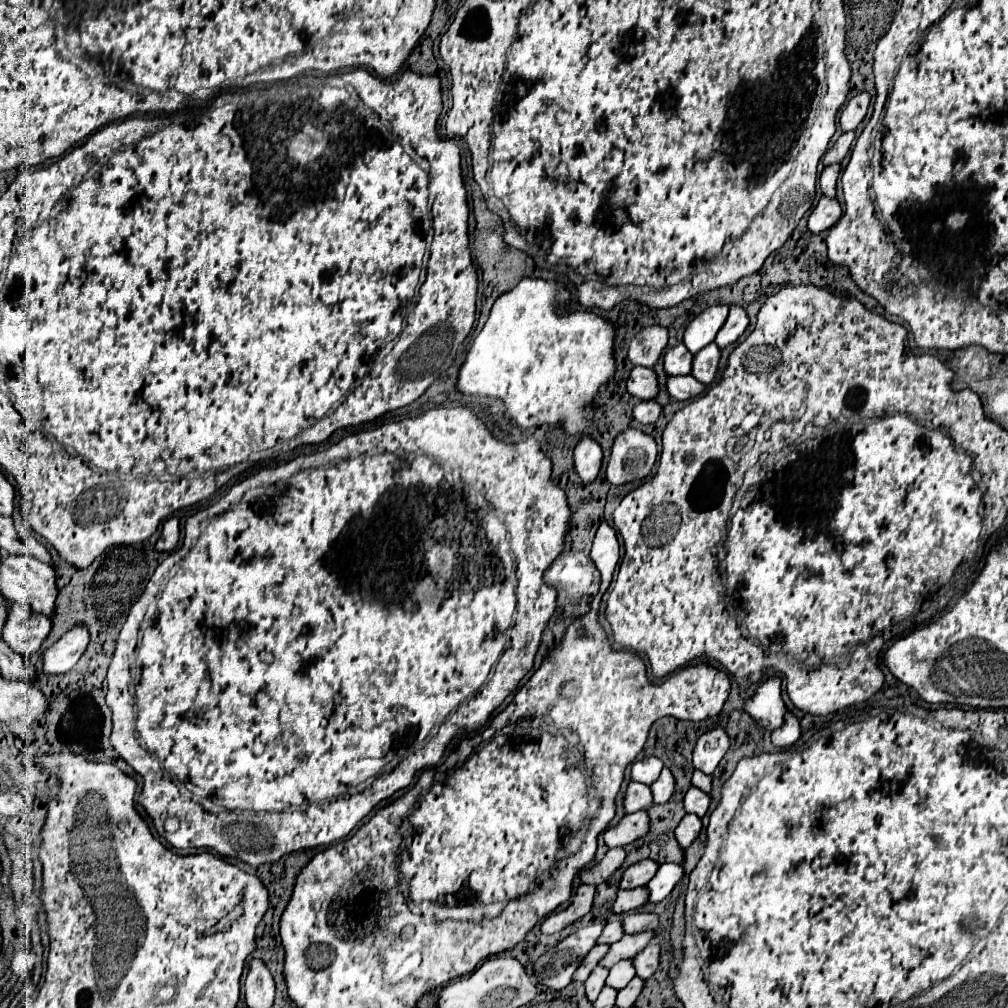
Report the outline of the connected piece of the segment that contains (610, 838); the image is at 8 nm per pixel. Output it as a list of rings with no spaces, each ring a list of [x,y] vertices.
[[[634,812],[634,814],[626,814],[618,826],[610,826],[604,832],[604,842],[608,848],[616,848],[616,846],[626,846],[632,844],[634,840],[646,836],[650,830],[650,816],[648,812]]]

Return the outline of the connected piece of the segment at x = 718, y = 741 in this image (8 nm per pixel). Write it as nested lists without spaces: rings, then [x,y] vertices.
[[[714,728],[706,734],[702,734],[694,748],[694,768],[702,770],[704,774],[712,774],[726,754],[730,746],[730,740],[722,728]]]

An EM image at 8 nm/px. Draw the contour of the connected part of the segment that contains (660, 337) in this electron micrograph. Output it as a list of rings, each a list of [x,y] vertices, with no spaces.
[[[648,326],[632,338],[628,358],[632,360],[632,364],[652,368],[660,360],[666,344],[668,344],[668,330],[664,326]]]

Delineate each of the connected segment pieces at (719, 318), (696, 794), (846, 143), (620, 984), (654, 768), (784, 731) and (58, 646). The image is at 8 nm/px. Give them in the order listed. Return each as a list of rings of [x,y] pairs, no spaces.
[[[710,306],[710,308],[706,308],[700,316],[696,316],[688,324],[688,328],[684,332],[684,346],[692,354],[700,352],[704,346],[714,342],[718,330],[726,322],[726,316],[728,316],[728,306]]]
[[[694,786],[684,796],[684,808],[686,808],[686,812],[692,812],[692,814],[696,814],[700,818],[708,812],[710,804],[712,804],[712,796],[706,794],[706,792],[696,790]]]
[[[844,132],[838,140],[836,140],[836,144],[824,154],[824,158],[822,158],[822,162],[824,162],[824,166],[828,166],[828,164],[838,164],[838,162],[842,162],[844,160],[844,156],[850,152],[850,146],[852,146],[852,140],[854,140],[854,132]]]
[[[620,960],[610,968],[606,984],[612,988],[624,988],[636,976],[636,968],[632,968],[632,960]]]
[[[650,756],[650,758],[638,760],[638,762],[632,764],[630,778],[636,780],[636,782],[642,782],[642,784],[652,784],[660,776],[662,768],[664,768],[662,760],[656,758],[656,756]]]
[[[788,712],[784,726],[772,732],[772,744],[774,744],[776,748],[788,748],[788,746],[792,746],[798,738],[800,738],[800,722],[798,722],[798,718],[796,718],[794,714]]]
[[[74,624],[56,644],[44,652],[44,672],[64,674],[76,666],[80,656],[90,644],[90,632],[86,624]]]

